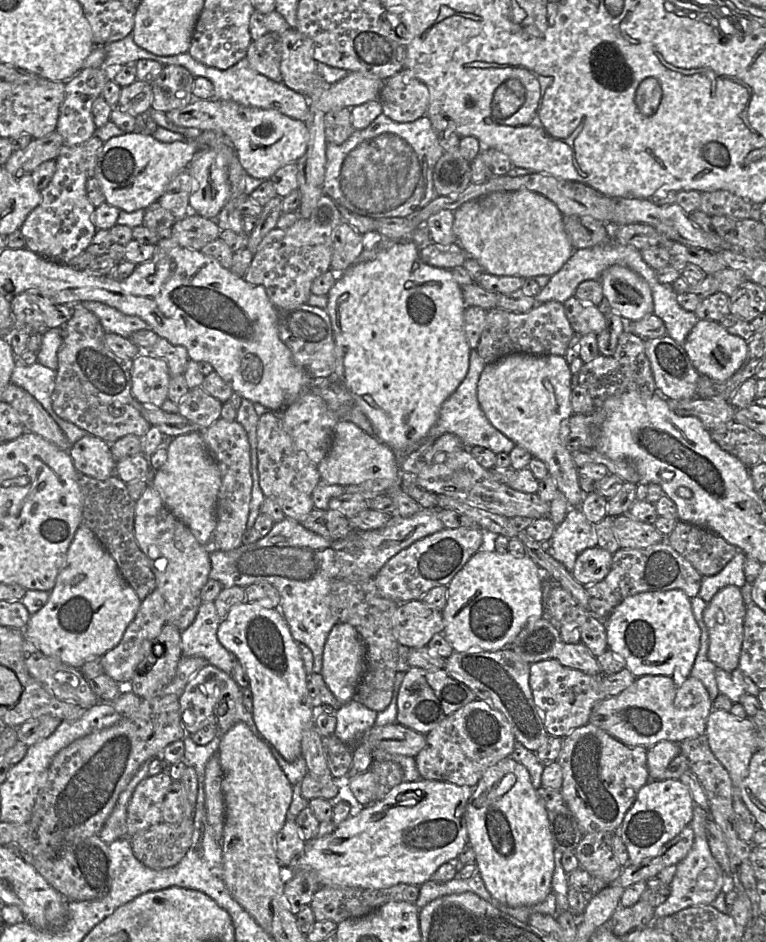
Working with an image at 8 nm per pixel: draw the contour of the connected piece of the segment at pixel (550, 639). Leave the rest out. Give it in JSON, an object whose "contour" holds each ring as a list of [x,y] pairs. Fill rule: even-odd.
{"contour":[[[544,616],[537,620],[530,620],[509,647],[529,664],[545,659],[556,659],[562,665],[580,670],[588,675],[602,675],[597,657],[592,655],[589,648],[583,642],[565,643],[561,639],[559,629]]]}

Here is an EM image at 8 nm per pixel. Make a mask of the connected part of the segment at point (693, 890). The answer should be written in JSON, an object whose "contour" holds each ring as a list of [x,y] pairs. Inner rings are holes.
{"contour":[[[694,803],[693,818],[690,826],[694,831],[694,842],[687,856],[676,864],[676,873],[670,884],[671,892],[665,902],[655,908],[655,918],[672,915],[685,908],[697,905],[711,904],[722,888],[727,887],[725,873],[711,853],[705,825],[709,818],[709,812]]]}

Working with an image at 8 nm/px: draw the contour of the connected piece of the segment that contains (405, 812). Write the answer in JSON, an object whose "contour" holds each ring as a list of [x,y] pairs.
{"contour":[[[421,779],[419,781],[403,781],[396,785],[386,795],[383,800],[374,802],[373,804],[364,806],[364,808],[356,815],[349,816],[338,825],[335,830],[326,836],[316,837],[306,843],[303,854],[295,861],[294,865],[284,869],[285,878],[299,869],[311,869],[318,878],[322,886],[343,886],[343,887],[357,887],[365,889],[381,889],[394,886],[400,883],[413,884],[420,886],[427,880],[431,879],[434,872],[446,862],[456,859],[462,851],[464,845],[469,842],[468,831],[465,820],[465,810],[468,800],[470,799],[475,787],[467,785],[459,786],[454,783],[438,780]]]}

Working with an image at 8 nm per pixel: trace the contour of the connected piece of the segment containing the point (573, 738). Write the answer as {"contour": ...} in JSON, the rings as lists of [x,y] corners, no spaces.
{"contour":[[[589,722],[563,738],[562,748],[556,760],[563,773],[561,794],[583,835],[599,831],[617,832],[639,790],[651,780],[647,766],[647,751],[643,746],[627,745]]]}

